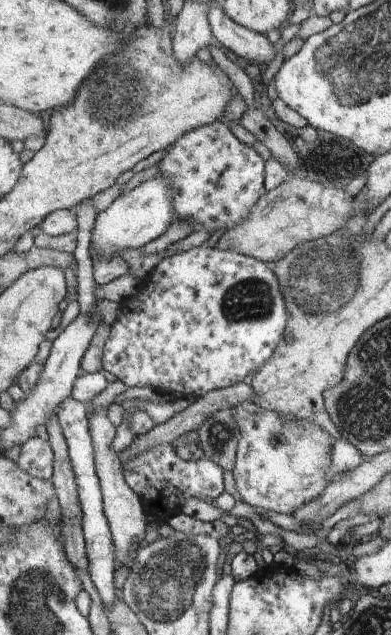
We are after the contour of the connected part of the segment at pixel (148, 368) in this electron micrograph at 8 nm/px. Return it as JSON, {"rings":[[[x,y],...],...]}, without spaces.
{"rings":[[[206,245],[162,259],[144,283],[141,291],[134,297],[121,301],[121,314],[112,325],[110,340],[106,342],[104,369],[122,380],[124,384],[128,384],[130,388],[134,388],[134,386],[148,388],[150,386],[155,391],[164,392],[173,397],[192,396],[197,398],[213,390],[225,389],[246,380],[250,374],[260,370],[273,357],[282,338],[285,337],[286,326],[289,325],[291,317],[282,282],[275,270],[268,268],[264,263],[264,261],[240,254],[235,250],[220,250],[217,246],[209,248]]]}

